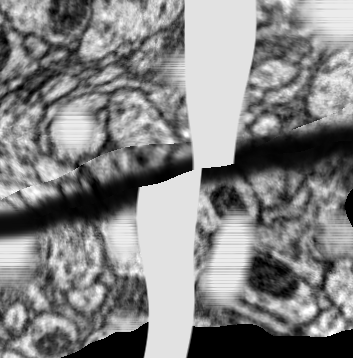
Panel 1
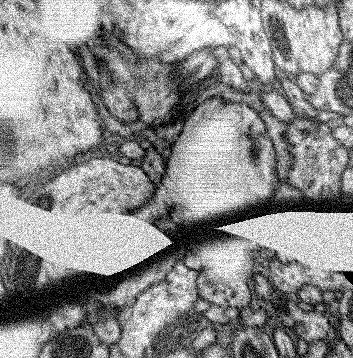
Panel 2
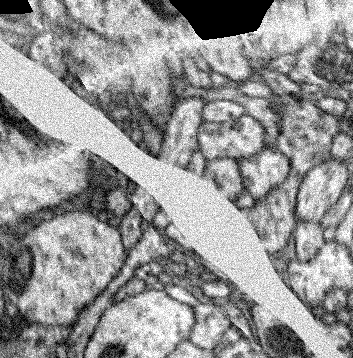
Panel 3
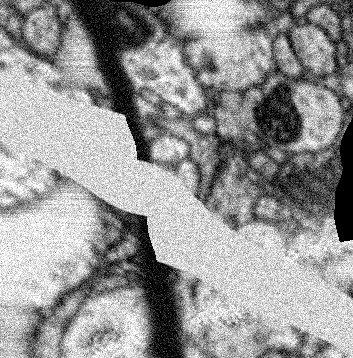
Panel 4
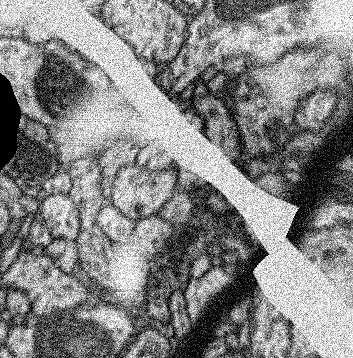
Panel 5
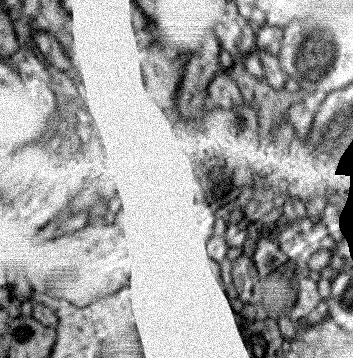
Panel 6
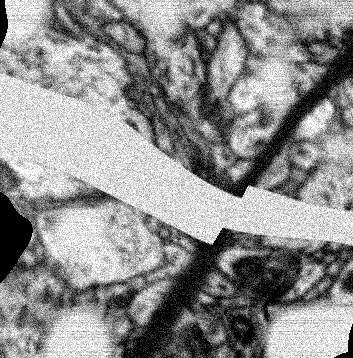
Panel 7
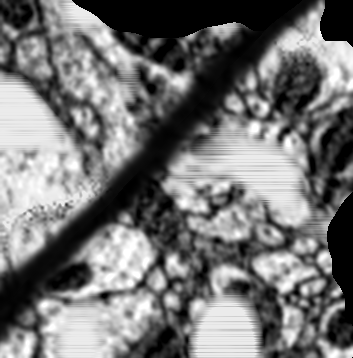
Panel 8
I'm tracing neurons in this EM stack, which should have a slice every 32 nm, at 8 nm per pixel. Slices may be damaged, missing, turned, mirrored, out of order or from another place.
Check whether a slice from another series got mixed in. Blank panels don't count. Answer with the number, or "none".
none

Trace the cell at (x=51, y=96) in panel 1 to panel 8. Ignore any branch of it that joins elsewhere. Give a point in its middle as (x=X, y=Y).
(x=235, y=103)

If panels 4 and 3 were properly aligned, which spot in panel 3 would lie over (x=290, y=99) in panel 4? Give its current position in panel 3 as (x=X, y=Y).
(x=347, y=45)

